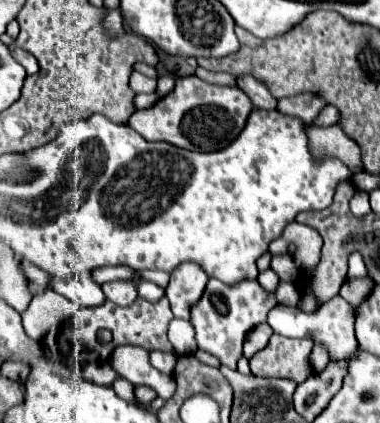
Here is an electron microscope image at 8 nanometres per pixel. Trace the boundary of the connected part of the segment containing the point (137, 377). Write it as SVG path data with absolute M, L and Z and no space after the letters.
M123 345L115 349L111 355L111 367L133 385L147 385L155 389L161 399L169 399L175 393L176 383L173 377L151 367L149 353L141 347Z

